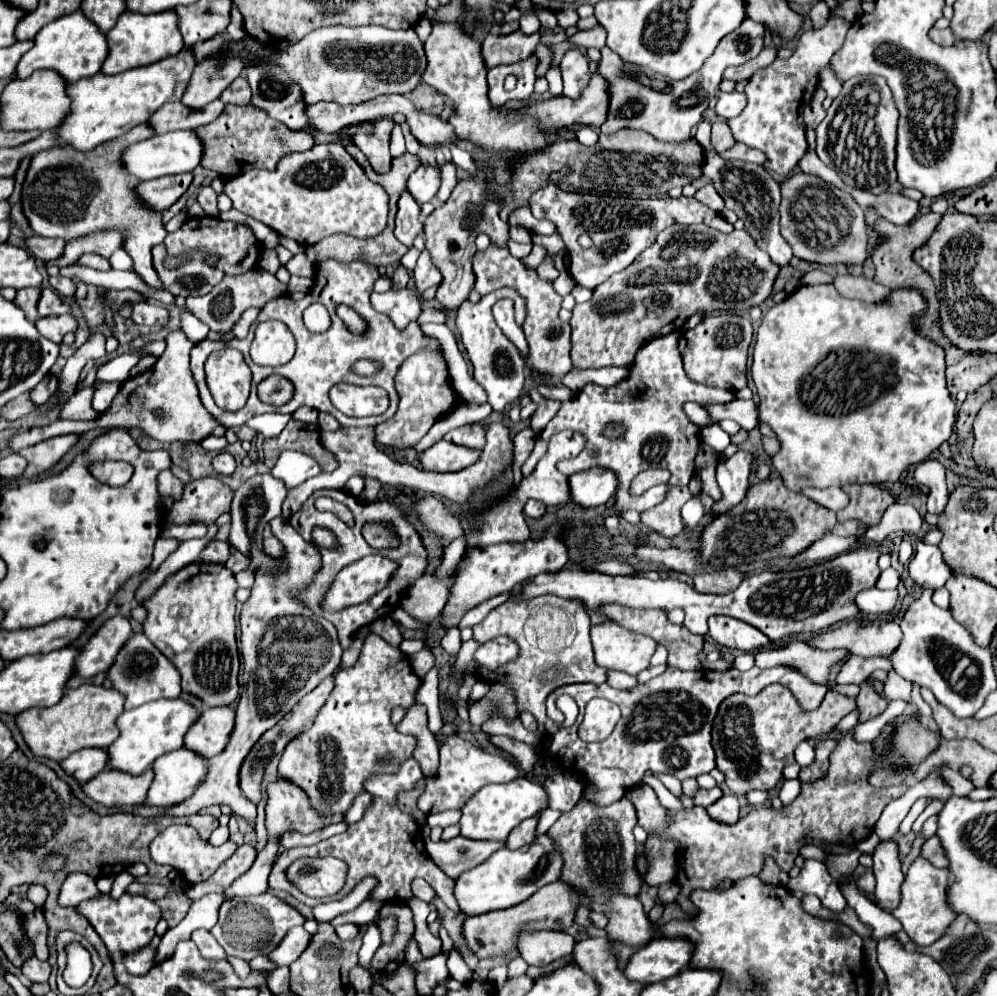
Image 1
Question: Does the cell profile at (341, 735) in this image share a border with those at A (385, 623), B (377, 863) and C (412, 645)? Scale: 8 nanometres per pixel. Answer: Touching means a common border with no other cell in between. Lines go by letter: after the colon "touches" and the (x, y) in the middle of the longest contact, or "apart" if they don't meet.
A: touches (384, 639)
B: touches (385, 772)
C: touches (404, 652)

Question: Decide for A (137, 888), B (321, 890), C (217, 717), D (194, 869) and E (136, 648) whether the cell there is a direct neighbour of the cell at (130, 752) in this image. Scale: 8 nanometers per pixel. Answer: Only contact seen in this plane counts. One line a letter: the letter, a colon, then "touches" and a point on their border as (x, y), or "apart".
A: apart
B: apart
C: touches (188, 729)
D: apart
E: touches (150, 701)

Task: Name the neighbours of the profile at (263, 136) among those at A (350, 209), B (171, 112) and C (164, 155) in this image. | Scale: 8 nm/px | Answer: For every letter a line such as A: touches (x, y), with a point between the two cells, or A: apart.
A: touches (269, 168)
B: touches (212, 121)
C: touches (201, 141)

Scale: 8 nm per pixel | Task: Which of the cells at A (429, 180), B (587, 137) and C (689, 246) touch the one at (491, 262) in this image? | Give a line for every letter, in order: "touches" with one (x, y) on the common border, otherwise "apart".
A: apart
B: apart
C: touches (571, 344)

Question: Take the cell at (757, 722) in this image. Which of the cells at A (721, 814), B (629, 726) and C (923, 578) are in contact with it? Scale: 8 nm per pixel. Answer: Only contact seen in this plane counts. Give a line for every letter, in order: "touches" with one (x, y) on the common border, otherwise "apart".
A: touches (734, 794)
B: touches (754, 695)
C: apart

